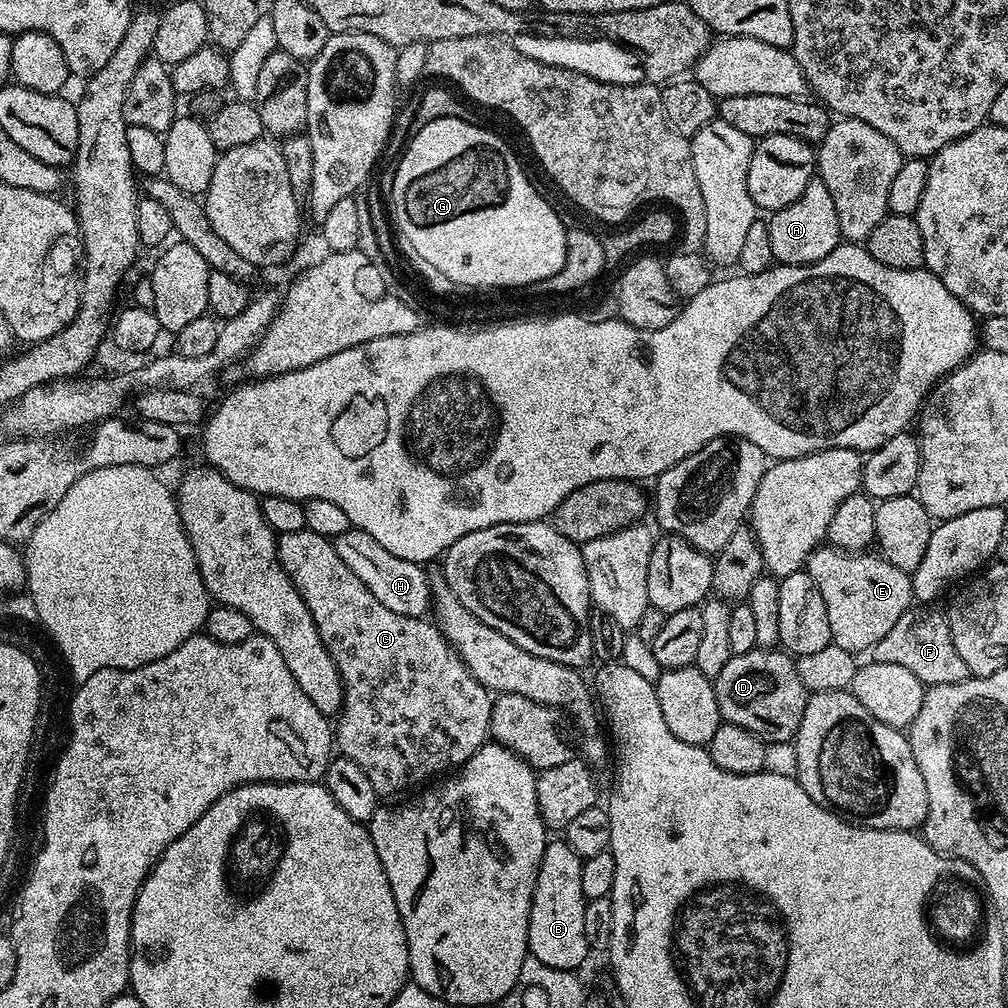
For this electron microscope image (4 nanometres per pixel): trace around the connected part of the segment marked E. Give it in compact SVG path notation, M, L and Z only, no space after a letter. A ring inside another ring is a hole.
M821 546L808 555L806 565L810 578L814 578L814 586L818 586L818 594L822 594L822 602L826 602L826 618L830 618L832 643L853 654L871 653L872 647L886 638L886 633L896 625L898 618L902 618L902 614L906 614L906 610L914 604L911 575L898 570L898 566L879 554L868 555L872 554L841 552L838 548Z

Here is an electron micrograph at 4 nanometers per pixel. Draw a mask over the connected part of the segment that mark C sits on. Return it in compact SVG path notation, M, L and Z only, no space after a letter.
M307 526L302 530L294 530L294 534L277 535L276 549L281 566L286 570L290 582L294 582L302 602L306 602L306 610L310 610L310 618L314 618L314 626L330 654L330 658L334 658L334 666L338 666L340 681L344 683L344 702L338 713L340 721L335 721L334 724L334 744L339 755L346 757L350 762L358 762L358 766L362 766L362 771L366 773L366 778L370 778L377 797L380 798L392 796L395 792L404 792L411 784L421 783L420 785L423 785L425 783L423 780L427 776L437 775L436 777L439 777L441 774L465 764L489 739L488 727L492 717L494 696L482 686L482 682L478 682L474 678L474 674L470 674L470 670L462 662L460 655L448 644L448 639L441 635L440 629L436 627L435 623L428 618L394 614L394 610L382 606L382 602L378 602L378 598L374 598L374 594L370 594L370 590L366 590L366 586L357 578L354 570L350 570L350 566L346 566L346 562L342 562L342 558L338 558L335 543L322 534L314 534Z

